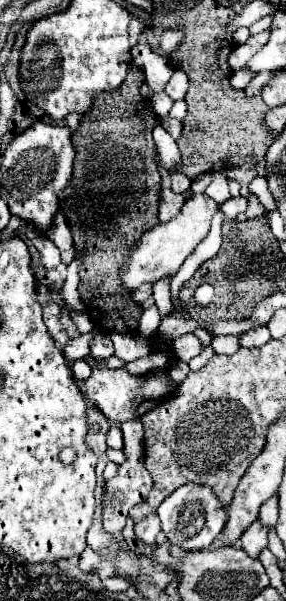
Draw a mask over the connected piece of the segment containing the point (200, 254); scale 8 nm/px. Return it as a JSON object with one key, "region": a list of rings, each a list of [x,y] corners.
{"region":[[[217,210],[215,216],[213,216],[211,230],[209,230],[207,238],[197,246],[197,250],[185,260],[185,264],[181,266],[181,270],[177,272],[177,276],[171,280],[171,298],[173,298],[173,306],[175,306],[175,310],[177,310],[179,314],[187,314],[187,312],[185,312],[185,306],[183,306],[181,300],[179,300],[179,290],[181,290],[181,286],[183,286],[189,278],[193,278],[195,270],[197,270],[205,260],[209,260],[209,258],[213,258],[213,256],[217,254],[217,250],[219,250],[219,246],[221,246],[221,224],[223,224],[223,212]]]}

